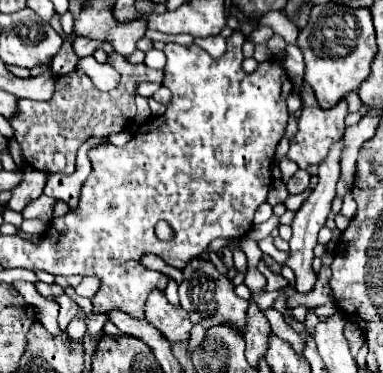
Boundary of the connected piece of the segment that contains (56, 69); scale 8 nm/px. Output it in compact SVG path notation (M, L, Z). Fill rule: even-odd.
M64 41L58 54L53 58L51 71L57 75L65 75L76 69L79 57L75 54L70 41Z

